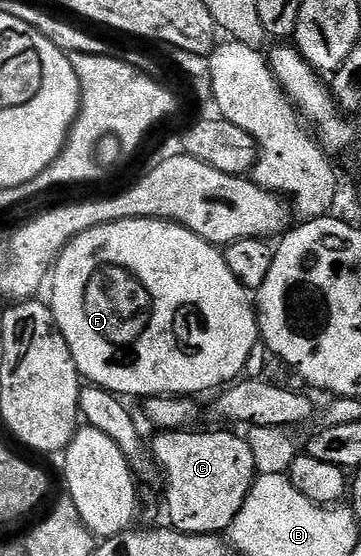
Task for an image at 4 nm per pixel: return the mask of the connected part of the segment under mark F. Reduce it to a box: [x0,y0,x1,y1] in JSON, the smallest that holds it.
[49,217,260,398]

